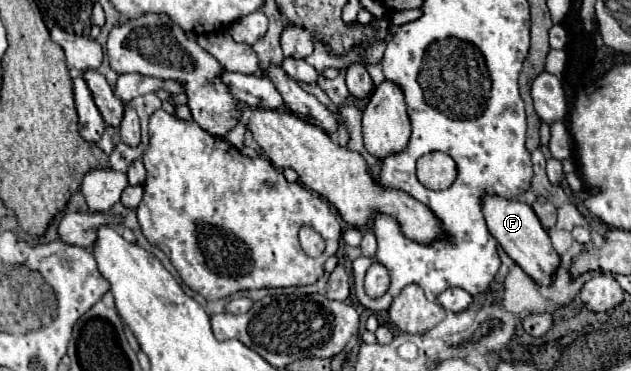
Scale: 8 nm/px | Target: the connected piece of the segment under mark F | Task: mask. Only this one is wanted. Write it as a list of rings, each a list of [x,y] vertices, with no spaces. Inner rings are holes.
[[[484,195],[482,213],[484,213],[490,235],[502,245],[506,255],[510,259],[514,259],[514,263],[518,263],[534,281],[538,281],[542,285],[550,285],[552,273],[556,271],[560,257],[552,249],[548,231],[542,227],[542,223],[534,215],[532,207],[526,203],[520,203],[518,199],[504,199],[500,195]]]

